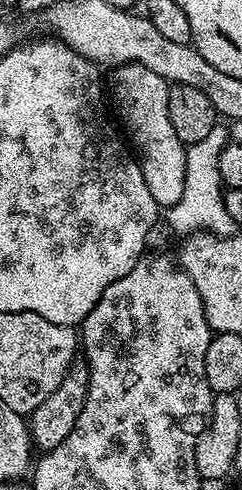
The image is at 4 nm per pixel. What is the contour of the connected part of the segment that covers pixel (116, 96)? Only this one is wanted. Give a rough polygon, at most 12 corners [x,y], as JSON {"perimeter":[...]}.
{"perimeter":[[143,65],[108,73],[108,93],[148,191],[184,195],[186,146],[167,81]]}

